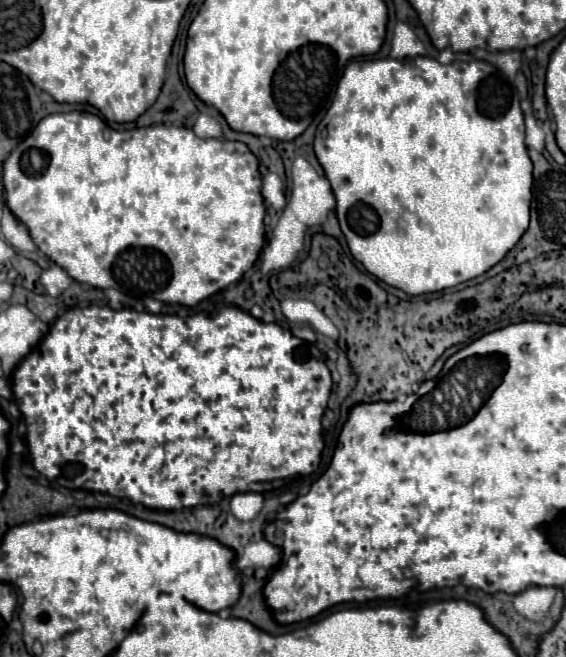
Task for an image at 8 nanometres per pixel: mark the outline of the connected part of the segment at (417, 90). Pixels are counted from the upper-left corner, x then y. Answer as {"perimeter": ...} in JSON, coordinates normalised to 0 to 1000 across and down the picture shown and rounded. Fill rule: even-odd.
{"perimeter":[[[723,87],[723,90],[663,90],[663,93],[620,93],[599,123],[595,145],[564,187],[557,202],[557,236],[581,272],[595,303],[595,333],[613,364],[620,388],[641,400],[641,406],[680,428],[691,437],[712,440],[723,449],[744,449],[804,437],[836,422],[853,419],[875,400],[882,400],[896,382],[920,364],[935,342],[938,282],[942,282],[942,248],[928,224],[928,190],[917,148],[899,132],[892,114],[867,96],[857,93],[807,93],[779,99],[761,87]]]}

